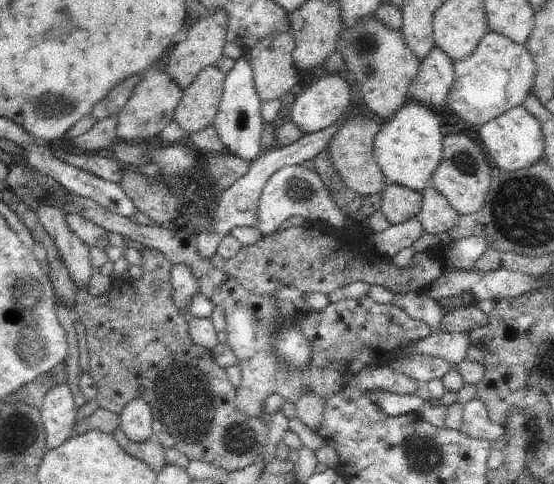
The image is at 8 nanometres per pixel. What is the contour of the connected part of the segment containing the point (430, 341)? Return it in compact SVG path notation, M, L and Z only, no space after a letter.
M445 332L429 334L417 342L414 349L417 354L440 357L454 366L464 359L469 346L470 339L465 332Z

